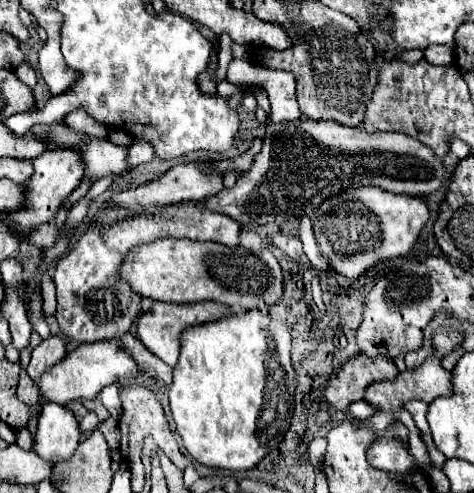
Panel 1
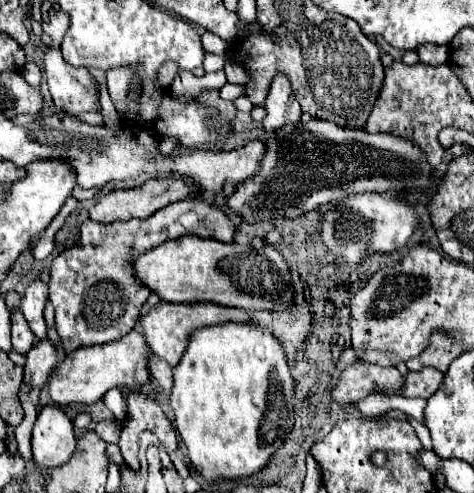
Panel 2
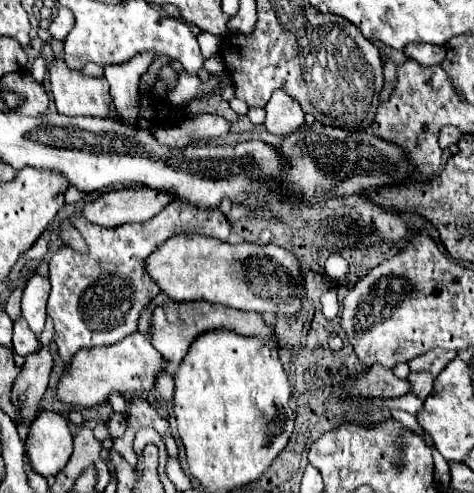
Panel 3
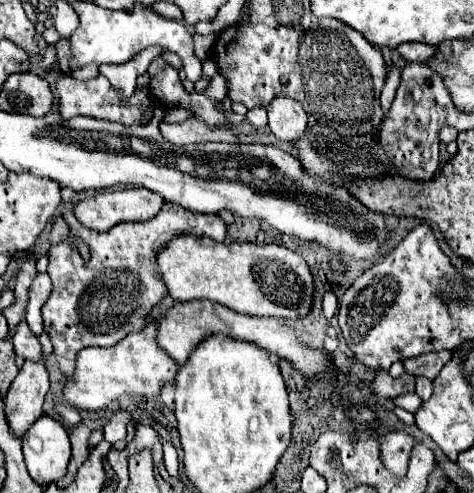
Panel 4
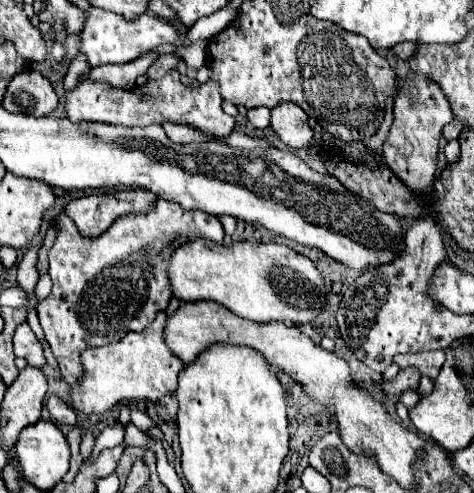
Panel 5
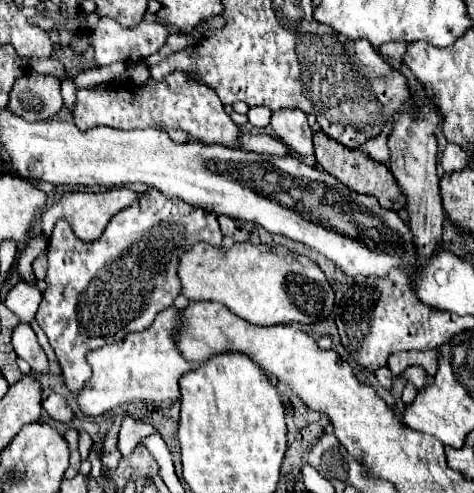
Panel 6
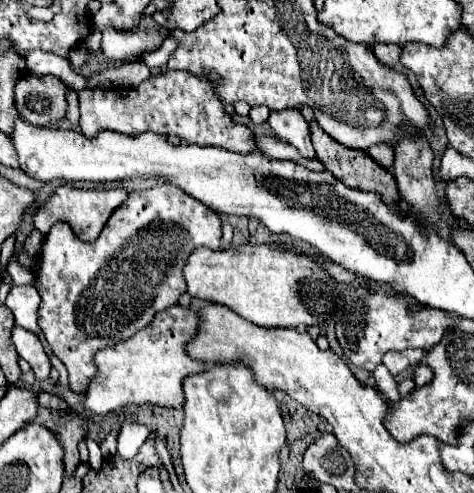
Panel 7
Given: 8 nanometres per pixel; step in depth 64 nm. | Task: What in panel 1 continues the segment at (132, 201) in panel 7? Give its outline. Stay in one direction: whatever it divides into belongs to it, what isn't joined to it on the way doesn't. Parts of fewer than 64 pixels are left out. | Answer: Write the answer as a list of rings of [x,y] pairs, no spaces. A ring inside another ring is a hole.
[[[194,202],[172,206],[166,214],[134,216],[132,220],[120,220],[118,224],[112,224],[112,226],[106,226],[106,228],[88,226],[84,230],[84,234],[80,236],[80,240],[76,242],[76,246],[56,262],[56,270],[54,270],[54,286],[56,286],[56,300],[58,300],[56,320],[58,320],[62,334],[68,336],[74,342],[96,342],[96,340],[116,338],[116,336],[126,334],[130,330],[136,316],[140,314],[142,296],[136,294],[130,288],[130,284],[120,278],[120,266],[122,266],[126,254],[130,250],[134,250],[136,246],[148,244],[148,242],[154,242],[154,240],[162,240],[164,236],[170,236],[170,238],[184,238],[186,236],[186,238],[212,240],[212,242],[220,242],[220,244],[226,244],[226,246],[236,246],[238,234],[240,234],[240,224],[236,220],[232,220],[230,216],[220,214],[220,212],[210,212],[204,206],[194,204]]]

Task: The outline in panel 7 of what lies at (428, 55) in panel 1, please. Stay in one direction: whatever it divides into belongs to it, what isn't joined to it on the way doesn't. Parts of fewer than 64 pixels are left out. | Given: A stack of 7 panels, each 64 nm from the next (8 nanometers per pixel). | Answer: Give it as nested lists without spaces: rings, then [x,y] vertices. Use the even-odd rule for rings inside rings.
[[[374,44],[372,52],[374,52],[376,60],[388,68],[396,66],[400,60],[400,46],[396,46],[396,44]]]

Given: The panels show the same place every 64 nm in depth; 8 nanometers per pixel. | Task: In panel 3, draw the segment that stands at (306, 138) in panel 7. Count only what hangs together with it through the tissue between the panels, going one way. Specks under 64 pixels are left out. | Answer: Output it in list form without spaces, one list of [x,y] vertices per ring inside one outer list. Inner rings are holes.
[[[276,90],[266,104],[264,126],[276,136],[290,136],[304,126],[304,112],[296,100],[292,100],[284,90]]]

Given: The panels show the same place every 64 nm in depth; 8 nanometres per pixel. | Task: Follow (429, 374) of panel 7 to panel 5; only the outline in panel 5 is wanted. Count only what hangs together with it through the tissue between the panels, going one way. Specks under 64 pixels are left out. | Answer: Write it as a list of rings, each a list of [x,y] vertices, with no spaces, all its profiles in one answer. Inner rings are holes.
[[[406,368],[406,370],[400,370],[394,380],[390,382],[382,382],[382,388],[386,394],[402,394],[406,392],[408,388],[418,388],[418,382],[420,382],[420,372],[416,368]]]

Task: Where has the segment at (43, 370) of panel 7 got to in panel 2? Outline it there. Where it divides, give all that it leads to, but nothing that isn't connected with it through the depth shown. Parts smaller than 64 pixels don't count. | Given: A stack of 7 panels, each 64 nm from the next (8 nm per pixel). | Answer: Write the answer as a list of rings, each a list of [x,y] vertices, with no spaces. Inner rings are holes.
[[[20,310],[12,312],[12,344],[14,344],[14,350],[20,354],[26,354],[36,344],[36,336],[32,334]]]

